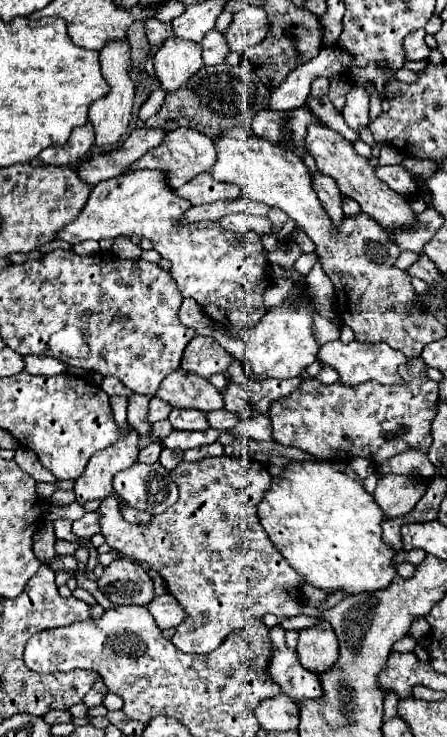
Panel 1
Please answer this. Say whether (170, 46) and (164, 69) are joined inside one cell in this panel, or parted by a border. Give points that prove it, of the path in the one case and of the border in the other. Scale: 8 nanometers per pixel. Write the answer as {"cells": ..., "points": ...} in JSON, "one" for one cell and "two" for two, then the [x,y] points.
{"cells":"one","points":[[162,67]]}

